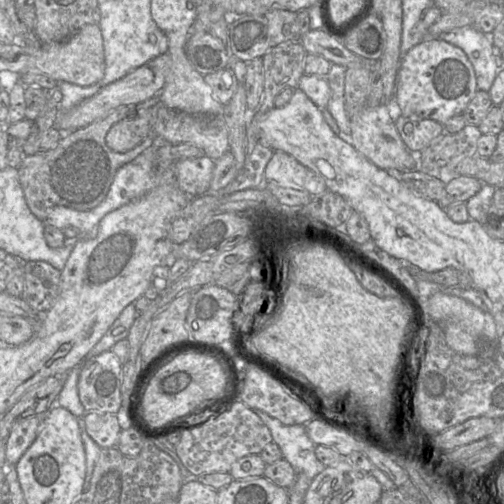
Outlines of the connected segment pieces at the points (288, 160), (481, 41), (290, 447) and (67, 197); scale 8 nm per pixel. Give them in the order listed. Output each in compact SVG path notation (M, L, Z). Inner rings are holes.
M274 151L265 168L264 177L271 184L302 188L311 196L327 190L326 184L318 175L283 151Z
M463 26L442 33L440 39L460 47L473 65L477 88L489 91L498 73L495 62L496 49L491 36L475 26Z
M253 410L269 428L273 441L280 447L283 458L295 469L296 476L304 473L314 479L326 468L316 457L317 444L307 435L306 424L284 425L262 410Z
M157 95L137 105L122 106L104 119L64 133L56 148L32 156L24 155L17 169L25 200L31 212L38 219L45 221L49 210L54 206L66 206L80 211L97 207L106 198L117 170L132 162L156 142L154 126L157 121L157 111L162 105L164 104ZM135 116L149 120L148 136L127 152L118 153L110 149L106 144L106 136L110 128L123 119Z

